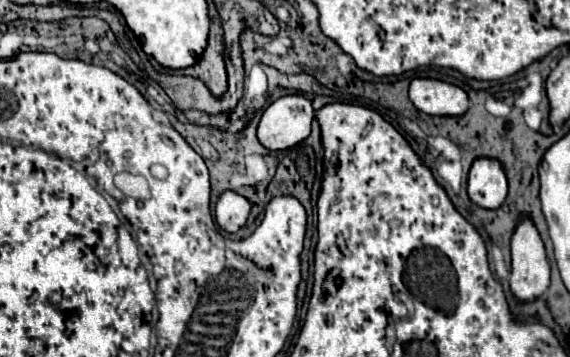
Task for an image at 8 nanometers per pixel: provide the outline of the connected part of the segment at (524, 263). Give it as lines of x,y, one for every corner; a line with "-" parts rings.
524,218
512,236
510,290
520,304
542,298
550,286
550,264
536,226

